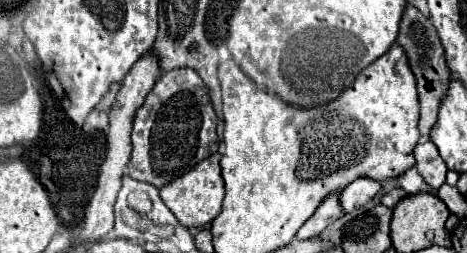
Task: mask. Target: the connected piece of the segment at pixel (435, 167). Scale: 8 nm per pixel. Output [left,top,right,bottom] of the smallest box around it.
[414,141,448,187]

